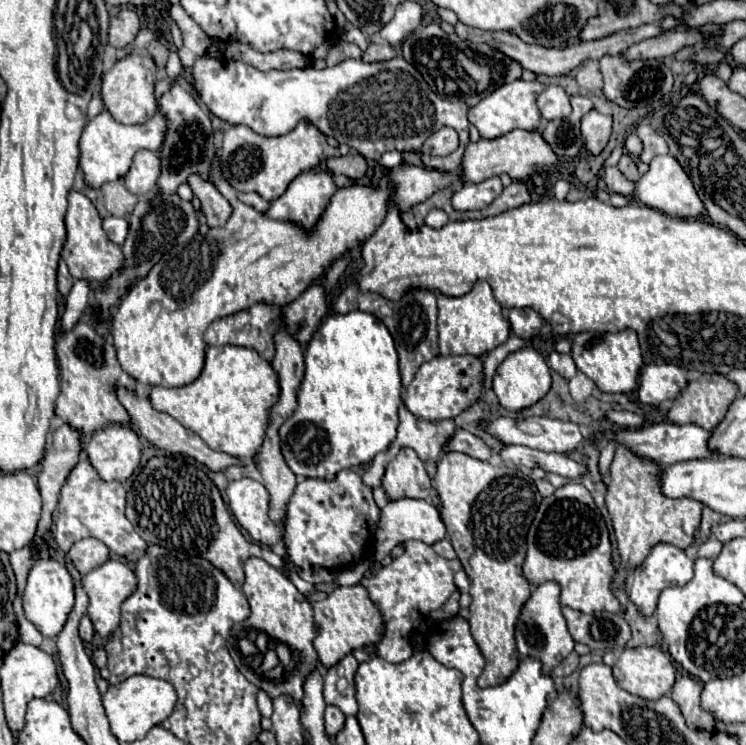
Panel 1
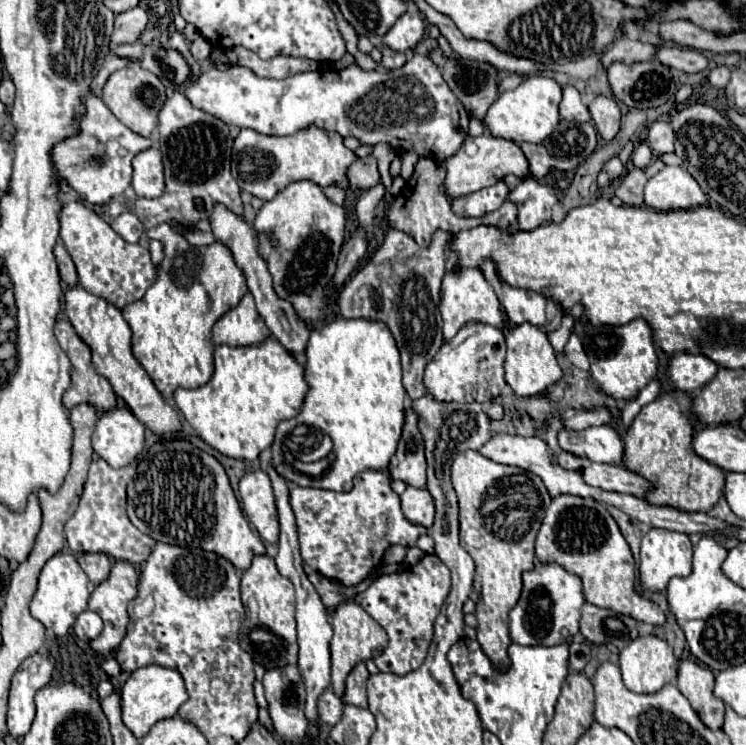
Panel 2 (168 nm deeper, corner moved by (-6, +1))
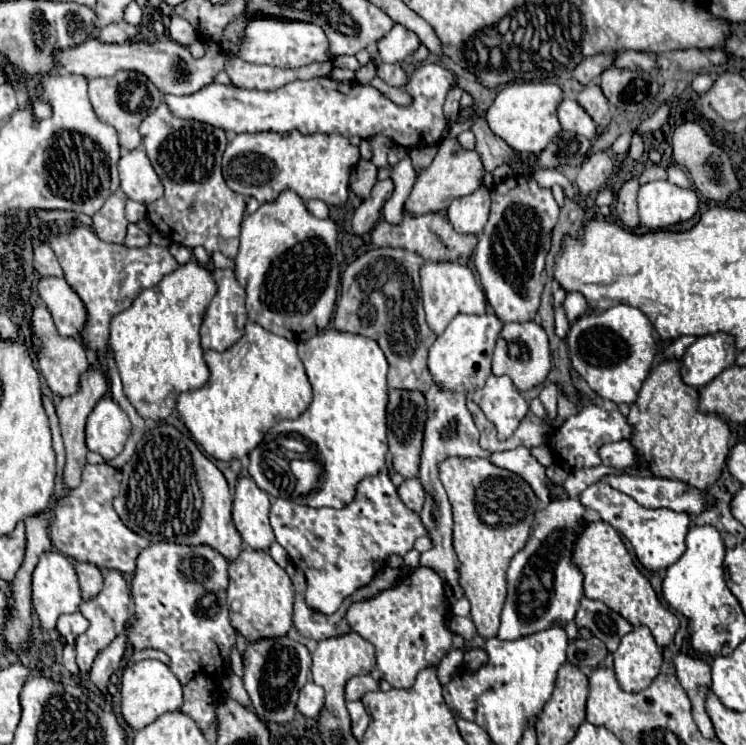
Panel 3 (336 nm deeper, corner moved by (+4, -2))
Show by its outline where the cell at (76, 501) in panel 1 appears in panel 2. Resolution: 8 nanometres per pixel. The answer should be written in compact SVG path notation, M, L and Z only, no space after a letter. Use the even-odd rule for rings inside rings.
M98 459L90 465L88 481L74 517L64 525L68 547L74 553L104 553L108 557L128 561L128 563L144 563L156 545L154 539L138 531L128 515L126 515L126 485L128 485L128 469L112 469L104 459Z

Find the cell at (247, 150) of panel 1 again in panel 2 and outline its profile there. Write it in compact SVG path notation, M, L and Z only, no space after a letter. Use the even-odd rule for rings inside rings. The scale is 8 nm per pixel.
M316 125L300 129L288 137L270 137L260 135L252 129L242 129L232 147L232 175L240 189L252 193L262 201L270 201L288 183L298 179L314 181L322 189L334 183L338 185L346 179L346 171L354 159L358 157L354 151L344 147L342 135L336 131L324 131Z

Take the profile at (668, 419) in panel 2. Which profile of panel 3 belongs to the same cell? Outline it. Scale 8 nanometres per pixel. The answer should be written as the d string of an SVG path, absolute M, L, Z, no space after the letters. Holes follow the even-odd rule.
M666 360L650 372L638 400L630 406L630 442L636 454L644 462L650 462L646 468L654 476L684 480L688 486L708 492L726 466L730 430L720 416L698 412L698 390L680 380L678 368L678 360Z

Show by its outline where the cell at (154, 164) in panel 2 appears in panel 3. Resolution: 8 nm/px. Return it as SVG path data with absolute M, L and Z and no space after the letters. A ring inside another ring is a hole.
M142 148L124 152L118 162L118 172L120 172L120 188L130 200L150 204L156 202L164 192L160 178L156 176Z

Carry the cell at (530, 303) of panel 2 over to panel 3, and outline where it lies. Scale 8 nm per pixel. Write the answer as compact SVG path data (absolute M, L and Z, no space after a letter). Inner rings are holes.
M512 174L492 188L492 210L474 252L478 276L488 304L506 322L530 322L540 306L544 260L550 232L558 220L558 204L550 188L542 188L532 174Z

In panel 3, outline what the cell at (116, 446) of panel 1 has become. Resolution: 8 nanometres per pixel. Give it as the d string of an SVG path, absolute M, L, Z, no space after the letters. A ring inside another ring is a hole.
M106 396L94 406L92 414L88 416L86 446L88 450L100 454L104 462L110 462L122 452L130 430L132 424L126 412L110 396Z

